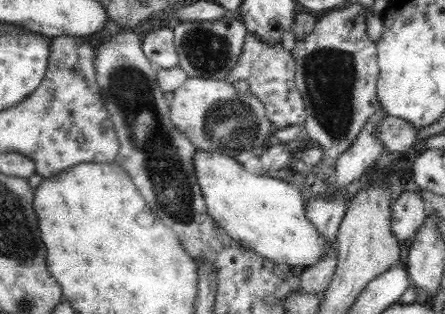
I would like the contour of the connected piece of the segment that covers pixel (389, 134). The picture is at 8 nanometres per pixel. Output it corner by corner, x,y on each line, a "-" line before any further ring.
386,116
378,127
379,138
383,140
385,149
400,154
417,143
419,130
413,123
395,116

